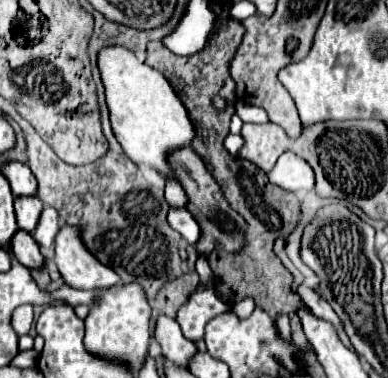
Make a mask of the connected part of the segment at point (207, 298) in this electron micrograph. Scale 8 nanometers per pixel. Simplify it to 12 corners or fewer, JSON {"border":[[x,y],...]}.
{"border":[[197,261],[201,289],[177,309],[175,321],[189,341],[203,339],[205,325],[229,311],[209,283],[211,269]]}

